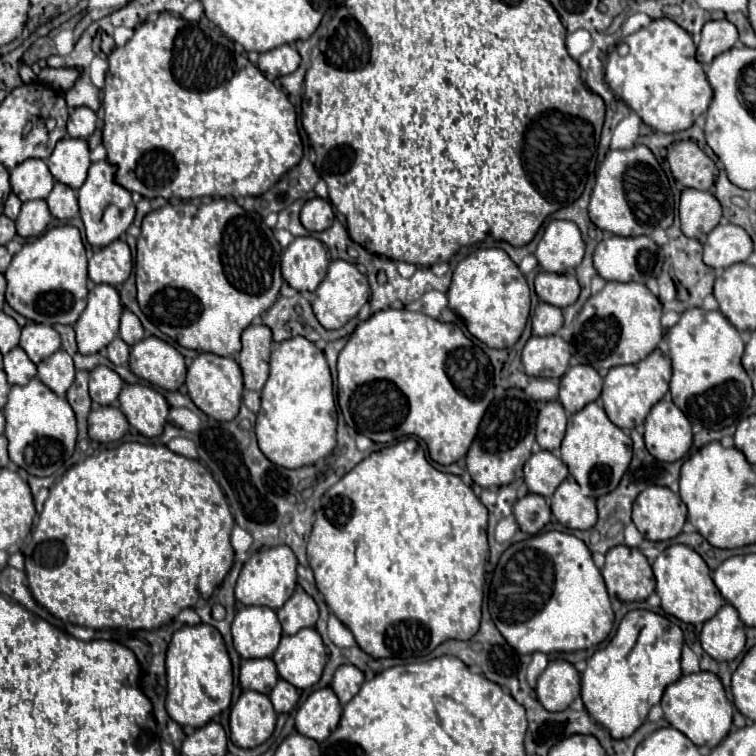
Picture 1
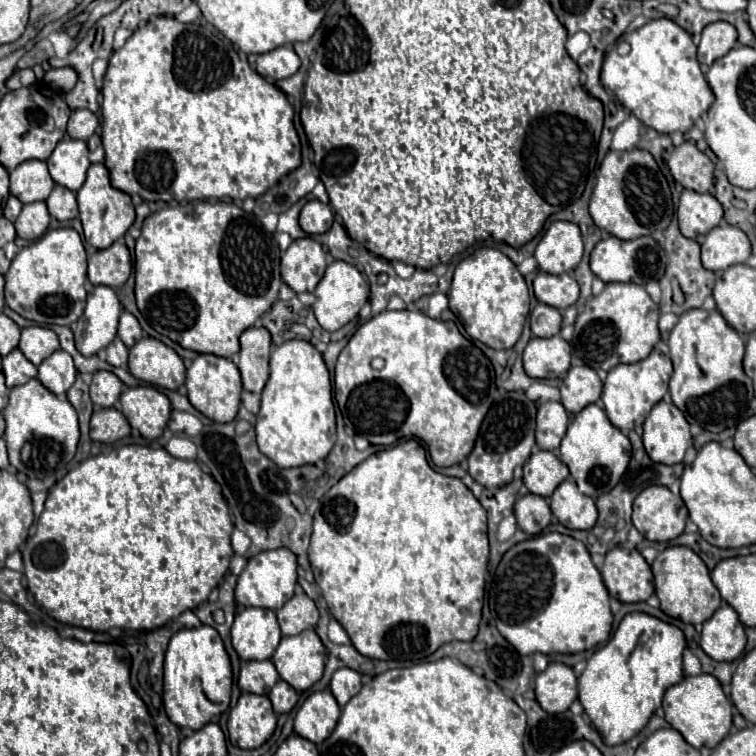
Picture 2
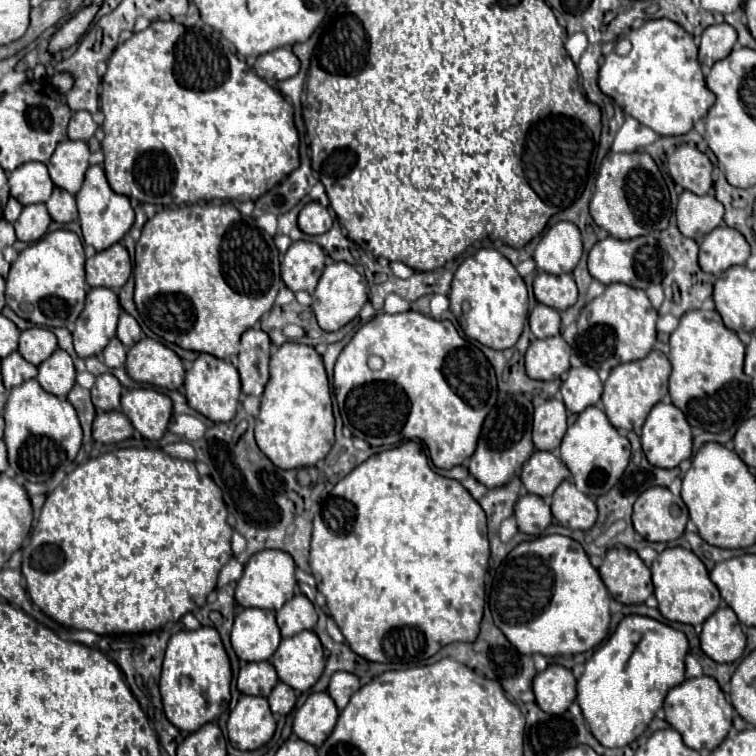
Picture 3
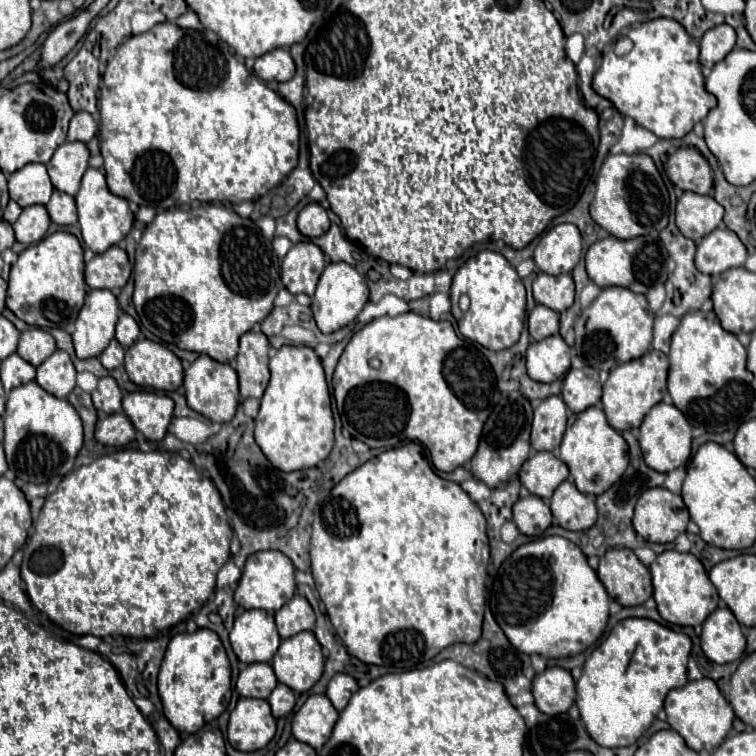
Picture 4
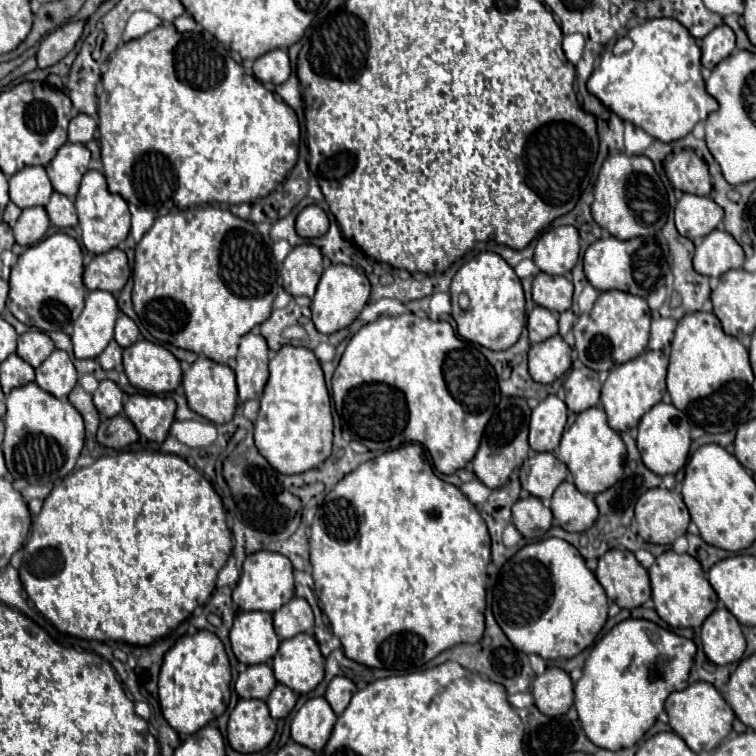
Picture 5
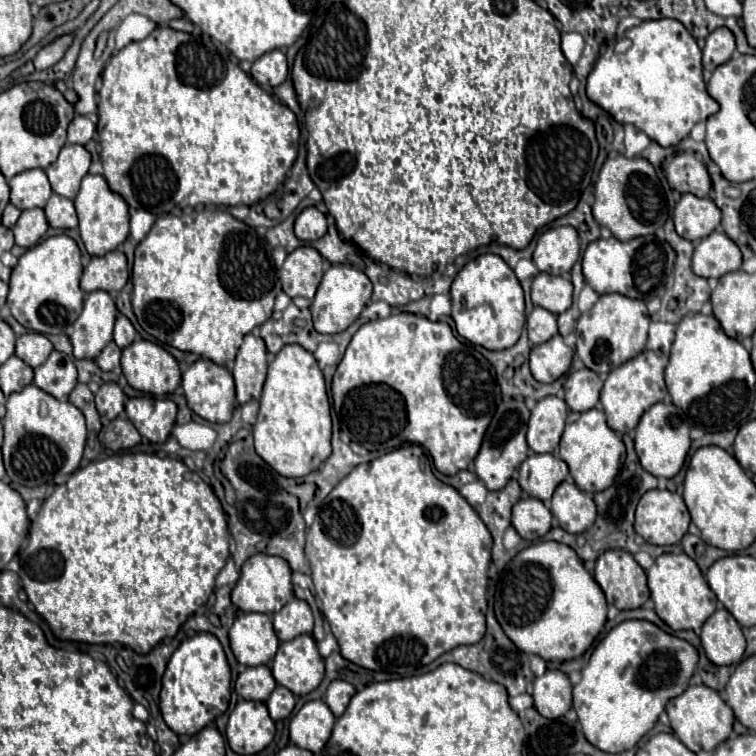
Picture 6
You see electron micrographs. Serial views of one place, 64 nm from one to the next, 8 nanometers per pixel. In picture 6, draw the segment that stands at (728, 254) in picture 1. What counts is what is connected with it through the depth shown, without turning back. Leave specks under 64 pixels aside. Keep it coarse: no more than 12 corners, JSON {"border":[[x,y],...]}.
{"border":[[720,230],[694,248],[692,270],[720,278],[742,264],[740,248]]}

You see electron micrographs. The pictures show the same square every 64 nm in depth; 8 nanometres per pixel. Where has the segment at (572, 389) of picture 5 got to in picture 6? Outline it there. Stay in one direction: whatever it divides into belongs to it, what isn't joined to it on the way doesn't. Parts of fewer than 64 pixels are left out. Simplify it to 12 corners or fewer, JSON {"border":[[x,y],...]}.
{"border":[[588,368],[568,374],[566,404],[572,412],[596,408],[602,380]]}

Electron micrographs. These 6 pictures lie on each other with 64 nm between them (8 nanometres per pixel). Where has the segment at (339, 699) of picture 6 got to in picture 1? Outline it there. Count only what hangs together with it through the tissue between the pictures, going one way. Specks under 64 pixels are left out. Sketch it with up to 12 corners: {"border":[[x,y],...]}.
{"border":[[344,664],[334,672],[340,704],[350,702],[364,682],[362,670]]}

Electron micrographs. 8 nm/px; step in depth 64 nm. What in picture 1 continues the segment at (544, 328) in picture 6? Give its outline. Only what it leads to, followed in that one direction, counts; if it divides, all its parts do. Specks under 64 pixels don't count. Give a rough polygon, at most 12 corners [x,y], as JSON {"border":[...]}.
{"border":[[540,302],[532,316],[536,336],[558,334],[560,308]]}

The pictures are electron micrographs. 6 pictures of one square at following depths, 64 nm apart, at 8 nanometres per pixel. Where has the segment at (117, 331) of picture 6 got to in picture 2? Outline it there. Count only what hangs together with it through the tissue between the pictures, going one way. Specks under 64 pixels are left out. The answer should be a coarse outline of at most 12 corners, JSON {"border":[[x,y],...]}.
{"border":[[122,312],[118,336],[130,348],[142,338],[134,314]]}

